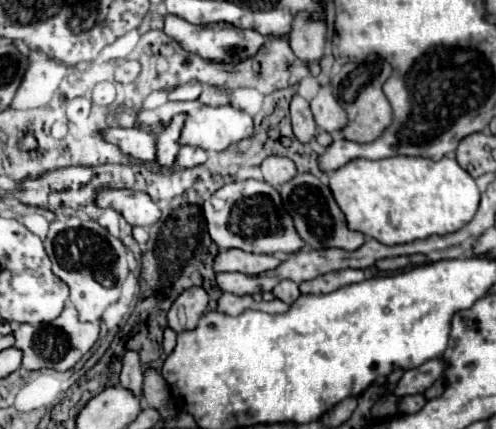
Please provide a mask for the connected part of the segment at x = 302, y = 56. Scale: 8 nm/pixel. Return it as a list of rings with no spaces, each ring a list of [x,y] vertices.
[[[305,12],[297,14],[293,20],[293,30],[289,34],[289,44],[293,48],[293,54],[305,64],[313,60],[321,60],[323,46],[327,40],[325,32],[327,32],[327,26],[323,20],[313,22]]]

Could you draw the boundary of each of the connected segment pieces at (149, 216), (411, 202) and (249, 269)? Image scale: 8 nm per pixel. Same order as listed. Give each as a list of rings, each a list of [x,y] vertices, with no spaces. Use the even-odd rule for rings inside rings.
[[[101,190],[97,206],[113,206],[131,226],[151,226],[161,218],[161,210],[155,200],[147,192],[137,190]]]
[[[411,156],[383,160],[355,158],[329,174],[329,188],[349,228],[389,246],[455,232],[473,218],[479,206],[475,180],[451,158],[437,162]]]
[[[223,250],[217,254],[215,258],[215,272],[241,272],[241,274],[261,274],[267,270],[273,270],[281,264],[279,258],[275,256],[257,256],[257,254],[249,254],[245,250]]]

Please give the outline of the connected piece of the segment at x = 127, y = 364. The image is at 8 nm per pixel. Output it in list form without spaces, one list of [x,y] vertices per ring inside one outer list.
[[[127,352],[123,358],[121,386],[129,388],[137,398],[143,394],[143,370],[139,366],[139,354],[137,352]]]

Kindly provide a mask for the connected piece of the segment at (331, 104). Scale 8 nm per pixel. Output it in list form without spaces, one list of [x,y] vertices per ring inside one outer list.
[[[323,86],[319,90],[319,94],[311,100],[311,110],[313,110],[315,124],[333,136],[337,136],[341,132],[341,128],[345,128],[345,124],[347,124],[345,110],[333,96],[331,86]]]

